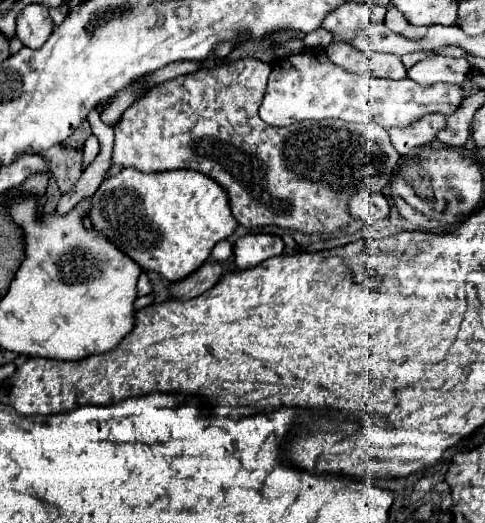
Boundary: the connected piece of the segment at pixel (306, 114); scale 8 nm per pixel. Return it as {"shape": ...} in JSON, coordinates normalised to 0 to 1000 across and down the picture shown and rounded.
{"shape":[[[625,96],[563,122],[551,180],[534,207],[534,222],[555,241],[600,241],[621,229],[670,229],[699,226],[711,233],[781,237],[794,249],[810,241],[843,241],[872,218],[905,214],[913,222],[934,218],[959,187],[951,164],[893,161],[868,164],[852,153],[786,153],[728,145],[724,138],[695,130],[666,96]]]}

